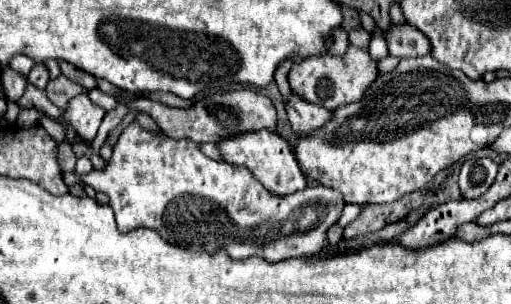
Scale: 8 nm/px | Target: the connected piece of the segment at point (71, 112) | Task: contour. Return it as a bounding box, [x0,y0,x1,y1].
[54,92,106,142]

